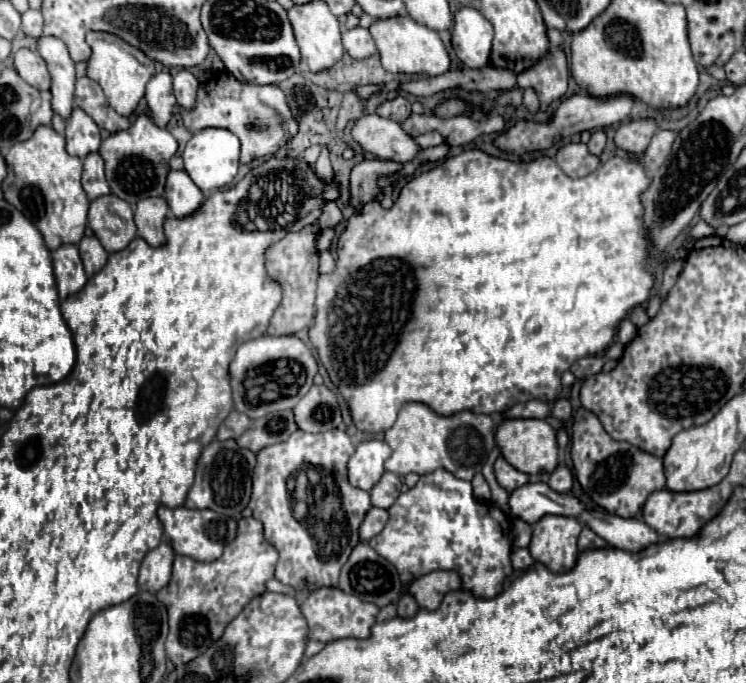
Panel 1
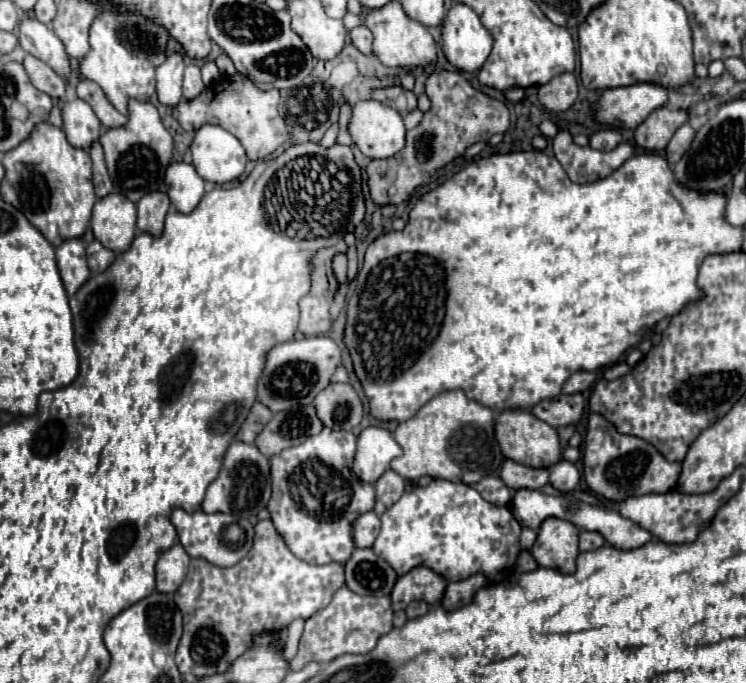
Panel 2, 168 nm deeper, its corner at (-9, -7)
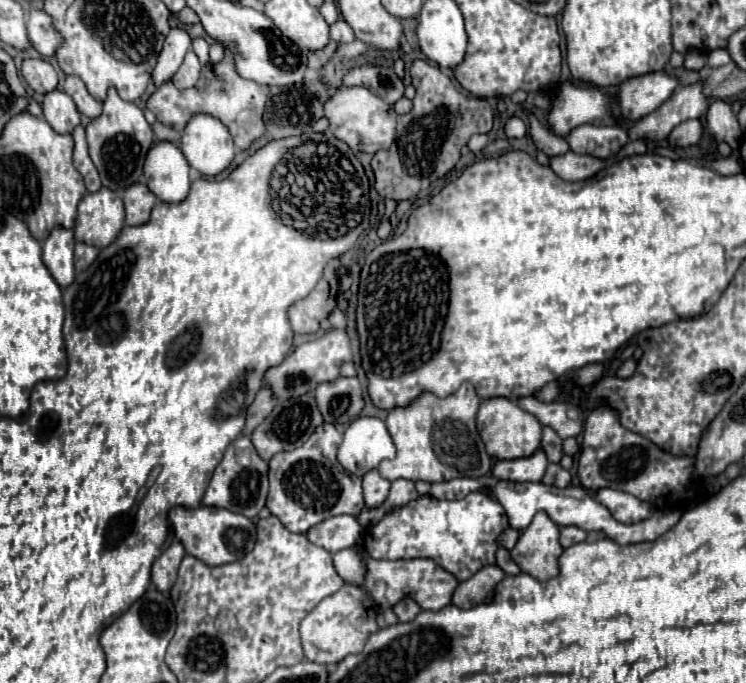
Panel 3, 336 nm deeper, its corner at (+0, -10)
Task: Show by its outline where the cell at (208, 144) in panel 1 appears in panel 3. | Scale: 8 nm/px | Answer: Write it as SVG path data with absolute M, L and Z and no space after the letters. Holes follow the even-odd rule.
M193 115L181 137L181 151L199 173L219 175L235 157L227 127L213 115Z

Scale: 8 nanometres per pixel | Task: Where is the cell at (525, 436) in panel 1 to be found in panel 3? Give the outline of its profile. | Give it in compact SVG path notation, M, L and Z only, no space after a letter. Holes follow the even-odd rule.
M491 397L481 401L477 411L477 429L485 443L485 449L495 459L529 457L541 447L541 423L527 411L519 409L519 405L515 405L515 401L507 397Z

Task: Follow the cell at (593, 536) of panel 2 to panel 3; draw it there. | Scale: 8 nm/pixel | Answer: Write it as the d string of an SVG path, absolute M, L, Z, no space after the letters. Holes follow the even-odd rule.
M561 527L561 535L559 535L563 549L585 541L585 537L587 537L587 533L583 529L579 529L579 527Z

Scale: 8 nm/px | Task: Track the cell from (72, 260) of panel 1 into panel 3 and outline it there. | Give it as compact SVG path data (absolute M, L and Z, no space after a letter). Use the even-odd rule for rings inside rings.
M55 227L43 245L43 263L63 289L69 287L75 279L73 247L75 247L73 231L65 227Z

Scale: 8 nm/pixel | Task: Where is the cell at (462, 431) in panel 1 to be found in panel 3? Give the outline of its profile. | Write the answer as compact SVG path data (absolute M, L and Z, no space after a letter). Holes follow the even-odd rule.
M463 383L455 393L447 397L437 397L429 391L423 391L413 403L405 407L393 407L385 419L387 429L397 447L393 459L379 463L381 477L409 479L409 481L449 481L455 477L481 479L491 471L491 457L485 451L485 445L479 437L475 415L481 399L475 393L471 383Z

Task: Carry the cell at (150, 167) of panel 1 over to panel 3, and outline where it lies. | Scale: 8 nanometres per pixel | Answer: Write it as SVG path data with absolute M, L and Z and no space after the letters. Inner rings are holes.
M109 89L107 99L103 101L101 115L87 125L89 155L101 175L103 187L121 193L133 183L145 183L143 161L153 141L155 137L151 125L145 121L143 111L135 103L123 101L115 89Z

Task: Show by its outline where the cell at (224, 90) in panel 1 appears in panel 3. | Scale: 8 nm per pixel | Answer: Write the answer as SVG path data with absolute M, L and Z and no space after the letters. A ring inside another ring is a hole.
M225 47L225 57L219 63L207 63L203 65L203 73L201 79L195 87L191 89L177 89L173 87L173 83L163 83L161 87L157 87L151 97L147 99L147 107L155 113L155 117L173 127L175 131L183 131L187 121L197 115L197 113L207 113L217 117L219 121L223 121L229 127L229 133L233 135L233 141L239 149L247 149L257 137L261 137L265 133L263 127L263 111L265 111L265 101L269 95L269 87L267 85L259 85L247 79L241 79L233 67L233 55L229 55L229 49Z

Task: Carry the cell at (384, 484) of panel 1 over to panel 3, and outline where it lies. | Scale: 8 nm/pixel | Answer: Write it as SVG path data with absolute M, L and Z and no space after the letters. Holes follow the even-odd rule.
M377 469L367 471L363 475L363 495L365 495L365 505L367 507L379 507L387 495L389 495L391 483L379 475Z

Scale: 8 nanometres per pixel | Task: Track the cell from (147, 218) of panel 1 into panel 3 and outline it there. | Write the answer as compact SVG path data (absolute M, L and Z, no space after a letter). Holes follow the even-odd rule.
M135 183L133 187L127 187L125 193L123 193L125 223L127 225L143 225L143 223L147 223L155 203L157 203L157 197L143 183Z

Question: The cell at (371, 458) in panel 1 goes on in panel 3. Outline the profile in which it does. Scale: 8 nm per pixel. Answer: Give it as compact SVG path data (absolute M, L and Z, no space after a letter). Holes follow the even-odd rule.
M357 417L345 431L337 459L349 473L363 477L383 459L393 459L393 455L395 445L385 423L379 417Z

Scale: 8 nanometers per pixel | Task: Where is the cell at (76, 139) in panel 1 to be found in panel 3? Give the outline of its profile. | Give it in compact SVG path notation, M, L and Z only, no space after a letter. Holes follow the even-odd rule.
M55 89L51 93L45 93L43 115L45 115L47 123L57 133L71 133L81 123L79 111L77 111L73 99L69 99L69 95L65 95L59 89Z

